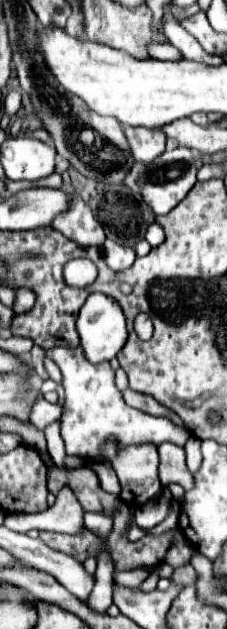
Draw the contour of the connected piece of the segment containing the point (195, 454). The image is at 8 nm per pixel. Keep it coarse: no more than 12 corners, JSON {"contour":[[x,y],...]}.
{"contour":[[195,435],[185,443],[191,473],[201,467],[201,441]]}

